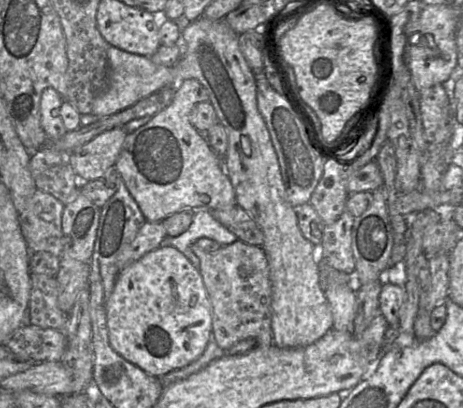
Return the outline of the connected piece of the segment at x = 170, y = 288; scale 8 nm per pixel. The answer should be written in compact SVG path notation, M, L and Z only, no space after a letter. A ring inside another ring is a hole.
M161 245L121 270L107 302L108 338L124 359L160 377L199 358L212 335L211 303L202 275L177 248Z

